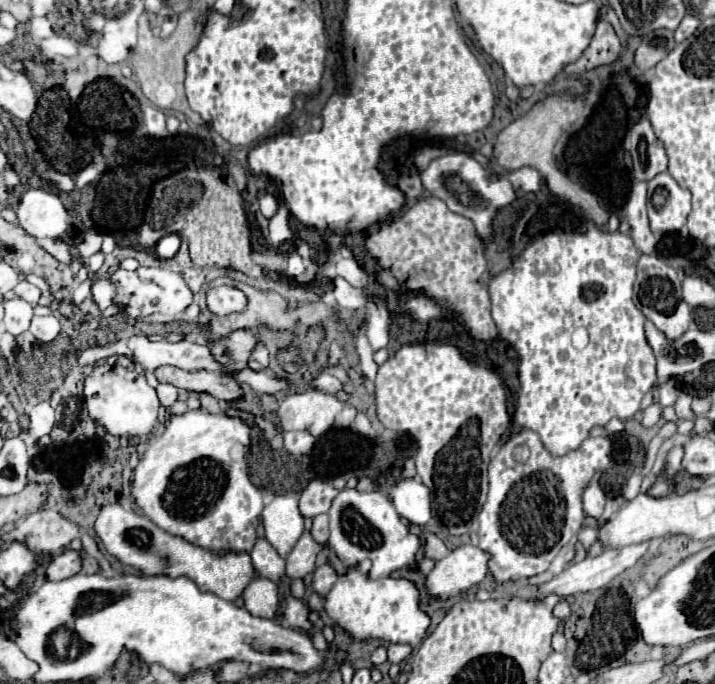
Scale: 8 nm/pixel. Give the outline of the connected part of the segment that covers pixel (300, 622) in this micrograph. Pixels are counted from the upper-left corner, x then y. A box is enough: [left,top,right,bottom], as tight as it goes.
[280,591,314,629]

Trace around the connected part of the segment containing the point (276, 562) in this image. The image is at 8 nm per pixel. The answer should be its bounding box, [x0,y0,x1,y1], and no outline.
[250,539,286,583]

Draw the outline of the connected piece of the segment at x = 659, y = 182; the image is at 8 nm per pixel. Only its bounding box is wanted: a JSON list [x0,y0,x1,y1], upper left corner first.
[648,173,690,233]

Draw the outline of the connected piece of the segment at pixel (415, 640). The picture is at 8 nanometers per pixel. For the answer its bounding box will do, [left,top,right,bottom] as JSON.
[324,561,430,647]

